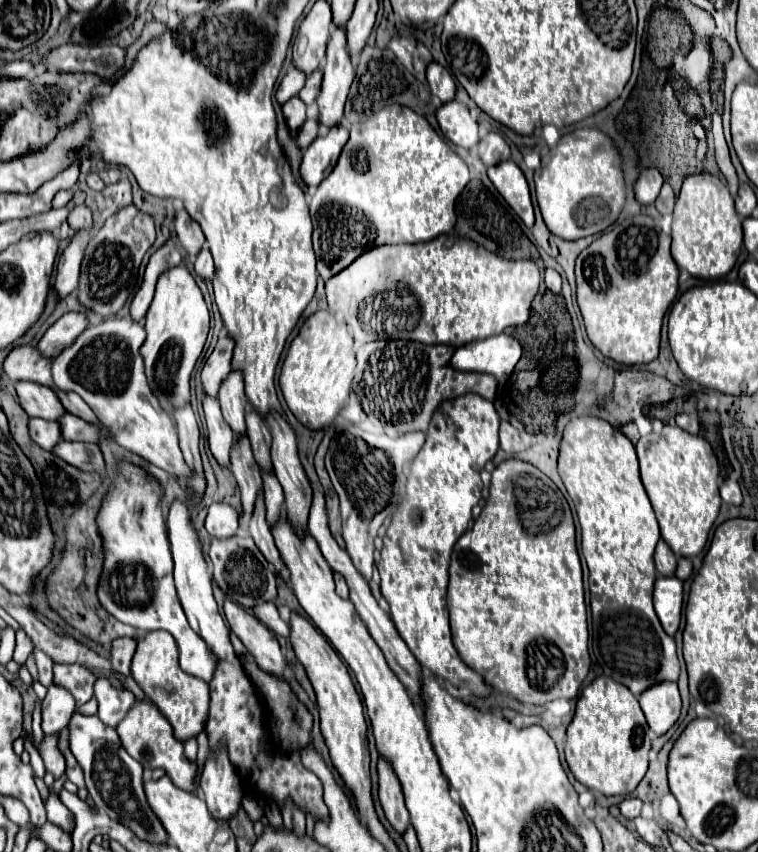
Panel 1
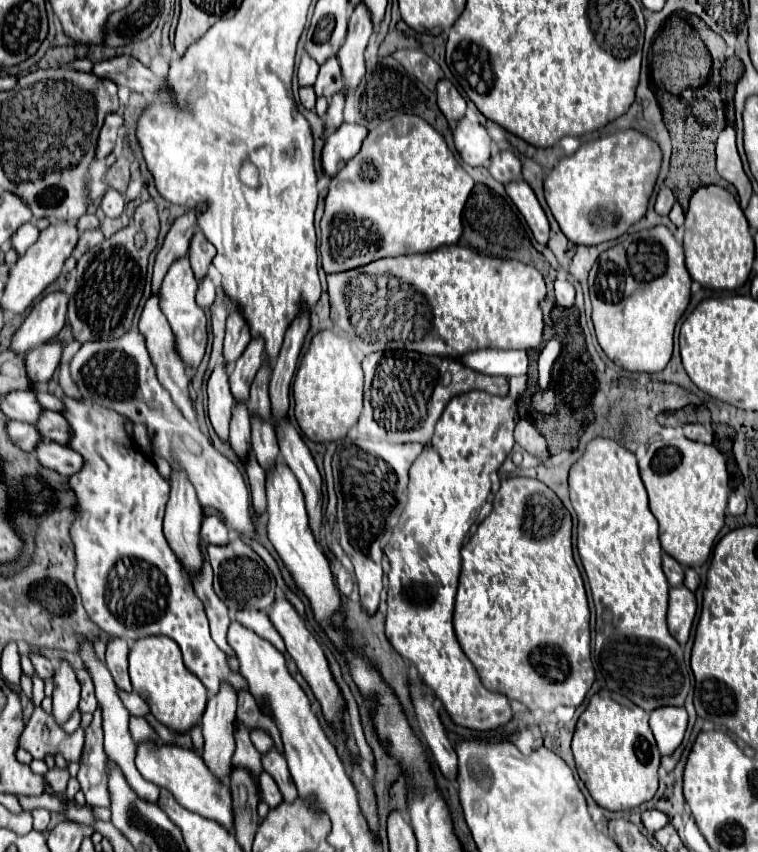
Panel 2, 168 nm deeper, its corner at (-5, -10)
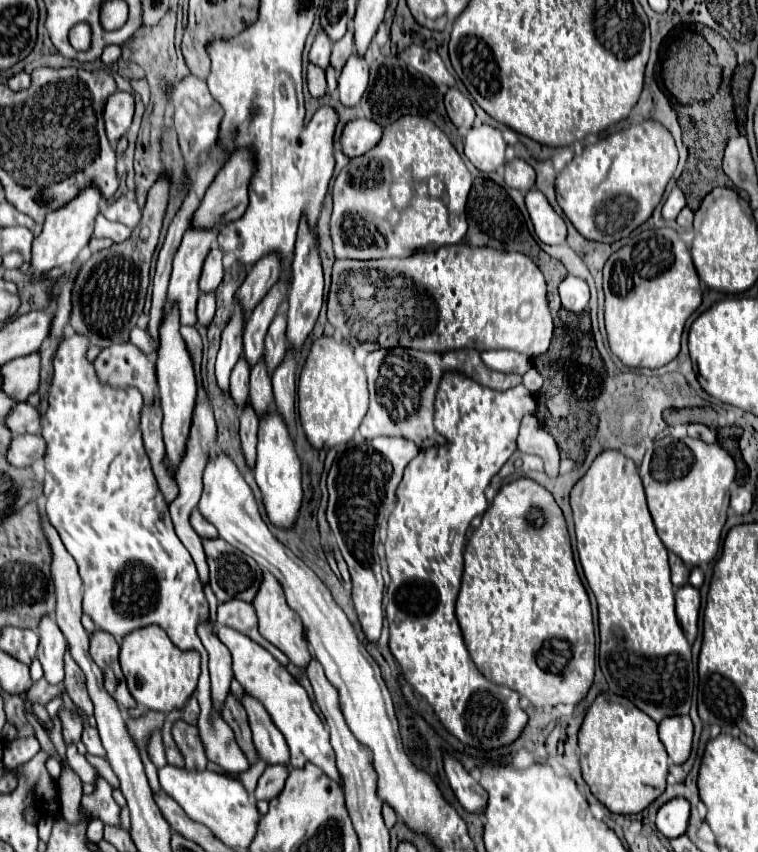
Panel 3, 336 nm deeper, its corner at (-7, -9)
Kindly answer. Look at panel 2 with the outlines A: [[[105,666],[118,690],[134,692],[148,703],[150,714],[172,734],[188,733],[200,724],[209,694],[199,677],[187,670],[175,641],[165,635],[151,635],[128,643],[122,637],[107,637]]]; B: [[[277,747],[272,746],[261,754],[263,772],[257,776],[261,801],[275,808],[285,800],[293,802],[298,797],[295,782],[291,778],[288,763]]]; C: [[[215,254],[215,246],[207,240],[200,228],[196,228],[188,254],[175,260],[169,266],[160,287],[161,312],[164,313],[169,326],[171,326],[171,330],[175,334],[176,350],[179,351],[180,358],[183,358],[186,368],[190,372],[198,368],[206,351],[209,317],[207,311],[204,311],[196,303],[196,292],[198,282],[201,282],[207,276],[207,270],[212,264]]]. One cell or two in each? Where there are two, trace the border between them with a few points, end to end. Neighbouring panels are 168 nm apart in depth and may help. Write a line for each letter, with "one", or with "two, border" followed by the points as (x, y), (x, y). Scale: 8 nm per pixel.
A: two, border (131, 643), (128, 648), (127, 671), (132, 691)
B: two, border (263, 771), (273, 779), (284, 799)
C: two, border (188, 254), (193, 276), (198, 281)

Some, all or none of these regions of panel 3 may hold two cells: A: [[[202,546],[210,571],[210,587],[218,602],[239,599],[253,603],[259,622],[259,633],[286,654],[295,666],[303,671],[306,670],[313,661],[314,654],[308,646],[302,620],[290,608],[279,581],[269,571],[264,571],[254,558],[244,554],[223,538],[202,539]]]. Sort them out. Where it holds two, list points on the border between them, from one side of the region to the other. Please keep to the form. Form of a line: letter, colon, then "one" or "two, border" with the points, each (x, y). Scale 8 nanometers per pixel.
A: two, border (263, 570), (260, 587), (252, 602)

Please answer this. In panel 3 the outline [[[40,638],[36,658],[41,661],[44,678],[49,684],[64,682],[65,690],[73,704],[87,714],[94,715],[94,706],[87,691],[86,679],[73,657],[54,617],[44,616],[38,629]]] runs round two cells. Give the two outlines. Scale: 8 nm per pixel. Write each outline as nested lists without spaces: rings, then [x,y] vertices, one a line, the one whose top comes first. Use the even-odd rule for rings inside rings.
[[[44,616],[38,629],[40,638],[36,658],[41,661],[44,678],[49,684],[61,684],[65,681],[65,653],[68,645],[54,617]]]
[[[65,653],[65,681],[64,686],[69,698],[73,704],[80,708],[87,714],[87,716],[94,715],[94,706],[90,700],[89,693],[87,691],[86,679],[82,674],[81,667],[78,666],[70,653]]]

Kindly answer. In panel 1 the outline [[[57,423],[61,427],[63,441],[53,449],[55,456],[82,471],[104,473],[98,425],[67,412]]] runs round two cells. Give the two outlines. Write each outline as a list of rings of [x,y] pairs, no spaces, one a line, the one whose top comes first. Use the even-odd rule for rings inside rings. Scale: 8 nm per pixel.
[[[67,412],[59,418],[57,423],[61,427],[62,438],[65,441],[94,443],[95,445],[101,443],[100,429],[96,423],[88,423],[85,419]]]
[[[63,440],[56,445],[53,453],[55,453],[55,456],[61,457],[63,461],[70,463],[70,465],[82,471],[104,473],[105,462],[103,453],[99,445],[95,445],[94,443]]]

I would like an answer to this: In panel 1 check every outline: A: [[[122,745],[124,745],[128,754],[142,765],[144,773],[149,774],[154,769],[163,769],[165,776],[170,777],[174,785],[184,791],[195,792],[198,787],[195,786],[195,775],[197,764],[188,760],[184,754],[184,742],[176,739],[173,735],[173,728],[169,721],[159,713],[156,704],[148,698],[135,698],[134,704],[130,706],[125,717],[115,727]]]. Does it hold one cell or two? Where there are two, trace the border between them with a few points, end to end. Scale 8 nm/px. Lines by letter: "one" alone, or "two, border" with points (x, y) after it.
A: one

